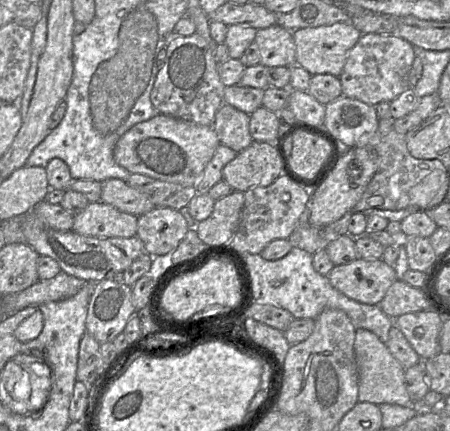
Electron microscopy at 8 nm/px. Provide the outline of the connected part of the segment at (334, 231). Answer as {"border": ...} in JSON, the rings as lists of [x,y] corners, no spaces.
{"border":[[[306,207],[288,240],[292,247],[302,249],[310,254],[325,249],[338,237],[348,234],[348,225],[352,211],[340,219],[323,227],[315,227],[309,222],[309,209]]]}

